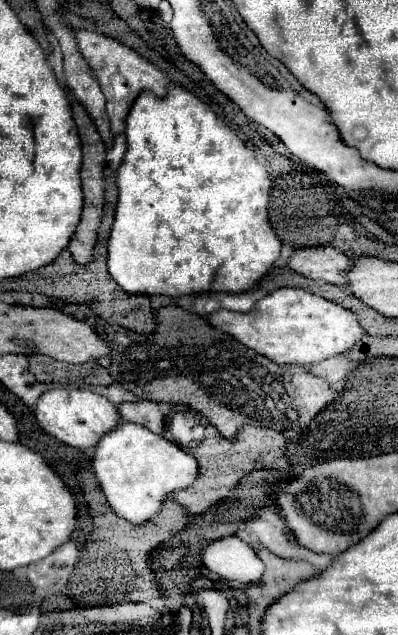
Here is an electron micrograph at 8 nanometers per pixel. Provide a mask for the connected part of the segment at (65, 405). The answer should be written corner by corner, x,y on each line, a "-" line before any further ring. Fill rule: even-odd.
54,388
44,392
34,406
34,416
42,426
42,430
52,434
60,442
80,450
96,446
96,440
100,440
104,432
110,432
114,424
118,424
120,420
116,406
112,402
108,402
100,394
94,394
90,390
80,390
80,388

